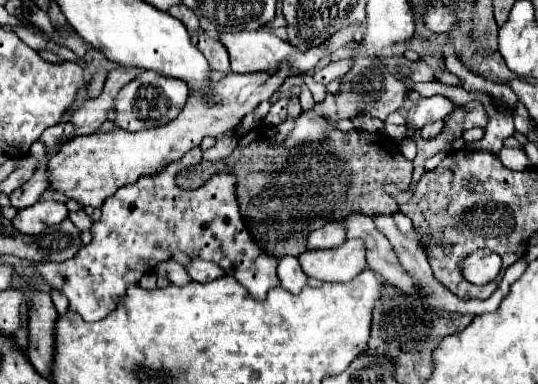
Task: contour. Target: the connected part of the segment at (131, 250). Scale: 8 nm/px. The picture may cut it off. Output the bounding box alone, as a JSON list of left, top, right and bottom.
[35,146,279,322]

